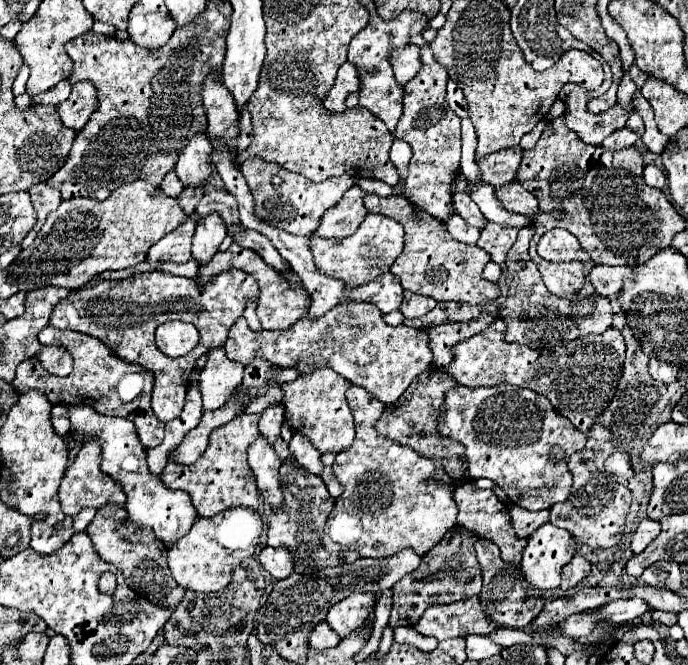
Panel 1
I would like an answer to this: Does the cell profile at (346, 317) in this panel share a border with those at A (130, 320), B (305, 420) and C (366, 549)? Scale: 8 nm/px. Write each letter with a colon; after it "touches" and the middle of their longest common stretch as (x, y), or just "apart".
A: touches (230, 329)
B: touches (332, 370)
C: touches (370, 392)

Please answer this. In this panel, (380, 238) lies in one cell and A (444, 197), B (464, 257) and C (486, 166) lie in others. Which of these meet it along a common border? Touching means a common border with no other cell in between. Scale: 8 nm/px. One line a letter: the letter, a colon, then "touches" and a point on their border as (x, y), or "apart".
A: apart
B: touches (403, 233)
C: apart

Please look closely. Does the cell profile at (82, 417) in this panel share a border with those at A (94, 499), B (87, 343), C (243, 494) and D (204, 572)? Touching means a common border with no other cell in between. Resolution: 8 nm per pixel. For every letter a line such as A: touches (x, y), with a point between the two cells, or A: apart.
A: touches (105, 472)
B: touches (112, 416)
C: touches (183, 491)
D: touches (185, 534)

